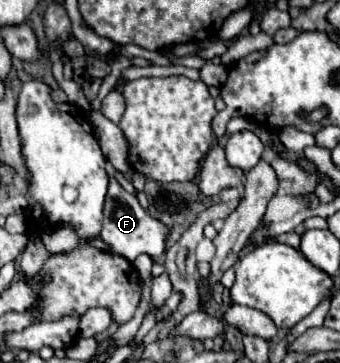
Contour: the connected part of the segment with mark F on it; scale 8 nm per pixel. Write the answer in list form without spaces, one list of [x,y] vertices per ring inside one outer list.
[[[113,176],[109,180],[109,192],[107,192],[103,214],[105,214],[105,218],[103,218],[103,228],[99,232],[99,238],[109,244],[113,254],[123,256],[129,262],[133,262],[139,254],[147,254],[151,258],[159,258],[165,254],[171,228],[165,226],[163,222],[159,222],[157,218],[153,218],[151,214],[147,214],[141,208],[139,200],[133,194],[129,194]]]

